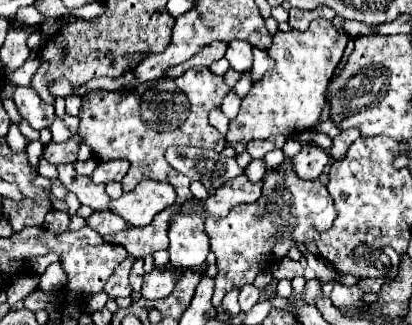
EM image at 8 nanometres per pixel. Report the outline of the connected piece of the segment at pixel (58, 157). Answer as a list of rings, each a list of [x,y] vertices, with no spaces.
[[[72,136],[68,142],[62,142],[62,144],[56,144],[56,142],[48,142],[46,148],[44,148],[44,158],[50,162],[50,164],[64,164],[64,162],[76,162],[76,156],[78,156],[78,146],[80,146],[82,138],[80,136]]]

